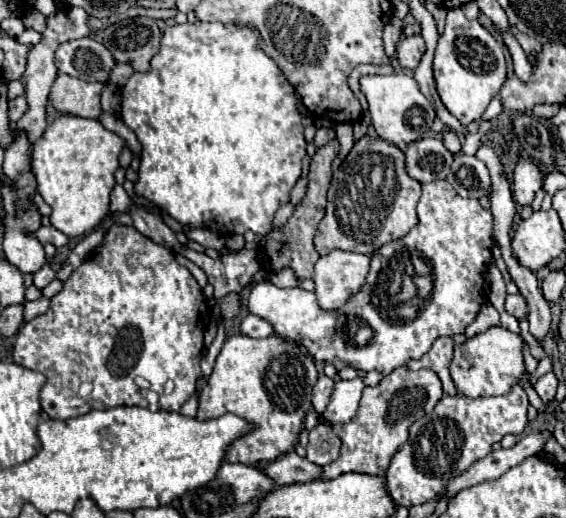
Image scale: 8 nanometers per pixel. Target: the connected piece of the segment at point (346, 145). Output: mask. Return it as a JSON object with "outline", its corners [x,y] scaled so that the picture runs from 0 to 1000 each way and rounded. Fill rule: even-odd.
{"outline":[[[599,237],[594,241],[594,264],[601,274],[601,290],[587,315],[587,326],[594,328],[610,309],[625,280],[624,241],[618,237]]]}

